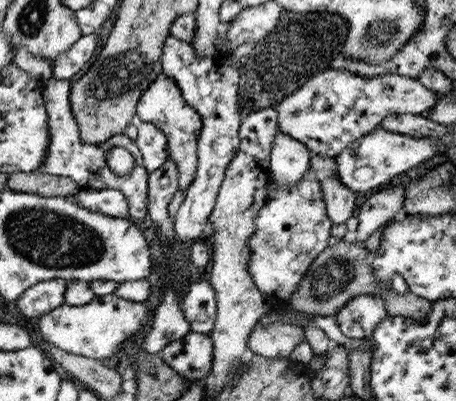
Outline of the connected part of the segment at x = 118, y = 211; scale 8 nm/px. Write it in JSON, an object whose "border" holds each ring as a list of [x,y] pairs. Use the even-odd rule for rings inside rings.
{"border":[[[83,188],[75,197],[83,207],[91,211],[98,211],[114,218],[130,219],[128,201],[125,200],[124,193],[117,189]]]}

